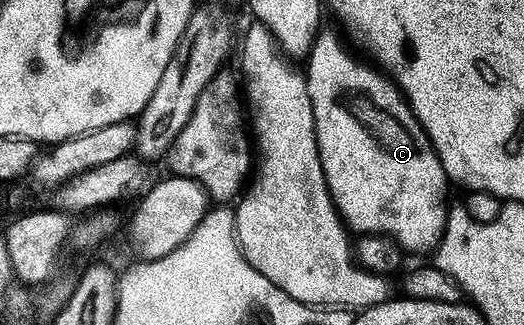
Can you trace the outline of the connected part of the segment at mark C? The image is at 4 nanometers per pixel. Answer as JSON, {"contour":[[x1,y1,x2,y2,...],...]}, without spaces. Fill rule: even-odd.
{"contour":[[319,31,315,38,308,57,310,65,304,68,304,75,308,98,312,98,314,107,318,153,332,202,351,233,388,236,407,253,429,253,437,248,448,215,448,181,438,153,430,145,430,139,399,92,398,85,377,67,361,64,342,45,341,35,326,31]]}

